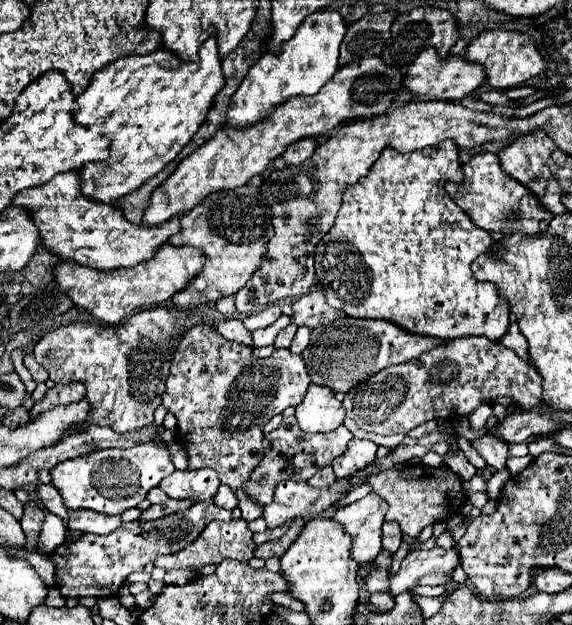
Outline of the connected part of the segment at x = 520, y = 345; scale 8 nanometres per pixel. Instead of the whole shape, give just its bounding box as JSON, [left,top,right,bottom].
[500,322,530,362]

